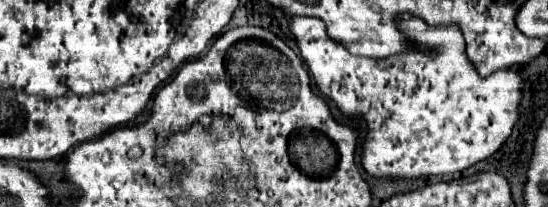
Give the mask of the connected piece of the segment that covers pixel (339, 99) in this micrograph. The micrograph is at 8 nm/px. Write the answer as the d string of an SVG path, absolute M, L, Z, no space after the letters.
M299 16L299 18L293 18L293 20L291 20L291 30L293 30L295 38L297 38L301 56L303 56L303 60L307 62L307 66L309 66L309 70L311 70L311 74L313 74L319 90L321 90L321 94L323 94L325 98L333 100L333 102L341 108L343 116L347 116L347 118L363 118L363 120L367 122L367 128L369 128L369 130L367 130L367 140L365 140L365 144L363 144L365 150L363 150L363 158L361 158L363 168L365 168L371 176L399 176L399 178L419 178L419 176L431 176L431 174L441 176L443 174L461 172L461 170L465 170L465 168L469 168L469 166L485 160L485 158L491 156L495 150L499 150L501 144L511 136L511 130L513 130L513 126L515 126L515 122L517 122L517 106L519 106L519 102L521 102L521 90L523 90L523 82L521 82L519 72L515 72L515 70L499 70L499 72L493 72L493 74L487 76L487 78L479 78L477 72L475 72L475 68L471 66L471 62L469 62L467 56L465 56L465 41L457 26L433 28L433 26L427 26L425 22L421 22L421 20L415 18L415 16L403 16L403 18L397 20L397 24L399 24L399 28L411 38L411 41L416 42L419 46L435 48L438 51L437 56L435 56L435 58L429 58L429 56L425 56L425 54L421 54L421 52L409 52L409 54L401 54L401 56L389 56L389 58L385 58L385 60L361 58L361 56L349 54L343 46L339 46L339 44L335 44L333 40L329 40L329 36L327 36L327 32L325 32L325 24L323 24L319 18L301 18L301 16Z

